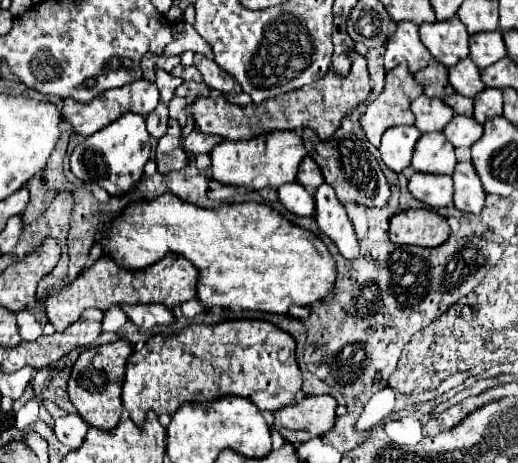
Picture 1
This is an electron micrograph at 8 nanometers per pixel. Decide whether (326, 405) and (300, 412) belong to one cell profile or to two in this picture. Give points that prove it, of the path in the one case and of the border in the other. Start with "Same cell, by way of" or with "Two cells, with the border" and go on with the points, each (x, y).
Same cell, by way of (313, 403)

